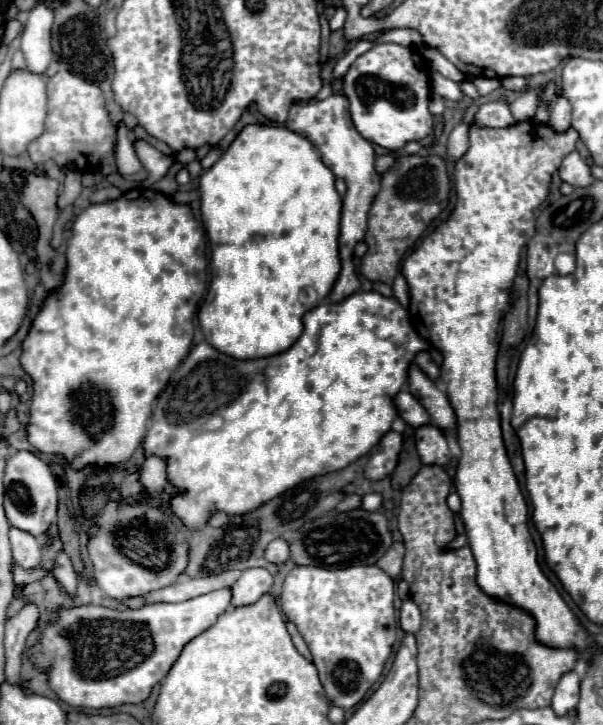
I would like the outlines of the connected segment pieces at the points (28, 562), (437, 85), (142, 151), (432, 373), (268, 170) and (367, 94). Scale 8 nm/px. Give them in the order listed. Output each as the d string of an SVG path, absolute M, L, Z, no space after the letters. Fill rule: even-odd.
M11 526L9 530L13 558L21 568L35 568L41 562L41 540L25 530Z
M431 72L431 88L437 96L441 98L447 98L447 100L455 100L459 102L461 100L461 90L459 90L459 84L457 82L451 82L449 78L441 76L439 72Z
M145 140L133 142L133 148L135 148L137 158L149 170L153 180L161 180L167 174L167 170L171 168L171 164L175 162L173 158L167 158L165 154L161 154L156 148L149 146L149 142L145 142Z
M419 352L413 362L415 362L431 380L437 380L437 378L439 378L439 366L431 360L429 352Z
M247 124L231 142L231 146L223 152L223 156L201 176L199 192L201 192L201 218L211 244L211 270L213 270L213 280L211 280L207 298L199 308L199 324L205 334L205 340L211 342L211 346L215 346L217 350L231 354L233 358L261 358L267 354L279 354L279 350L287 350L287 346L291 346L303 332L303 322L301 322L303 314L323 304L323 300L331 292L341 272L339 242L337 242L339 218L341 218L341 196L335 190L335 174L325 166L317 148L305 136L289 130L287 126Z
M377 44L361 54L343 78L343 96L349 100L351 120L357 132L387 150L399 150L407 142L423 140L433 132L429 112L429 66L415 48L399 44Z

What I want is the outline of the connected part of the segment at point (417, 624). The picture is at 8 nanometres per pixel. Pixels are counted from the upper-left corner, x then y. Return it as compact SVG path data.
M405 600L399 612L399 624L405 632L417 634L421 628L421 612L413 600Z

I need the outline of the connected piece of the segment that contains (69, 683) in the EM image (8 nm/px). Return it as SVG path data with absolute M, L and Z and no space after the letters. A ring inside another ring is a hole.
M221 588L185 602L147 604L139 610L111 610L93 604L67 608L61 610L59 618L45 628L43 638L33 648L31 658L41 670L51 672L51 680L49 680L51 688L63 702L71 706L111 708L119 704L139 704L151 694L151 688L165 678L167 670L177 660L181 648L197 634L213 626L229 606L231 606L231 590Z

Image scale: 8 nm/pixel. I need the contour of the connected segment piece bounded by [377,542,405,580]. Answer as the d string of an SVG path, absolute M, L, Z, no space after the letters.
M395 542L391 546L391 550L387 550L387 554L383 558L379 558L377 566L381 570L385 570L393 580L401 574L401 564L403 564L403 556L405 556L405 546L401 542Z

